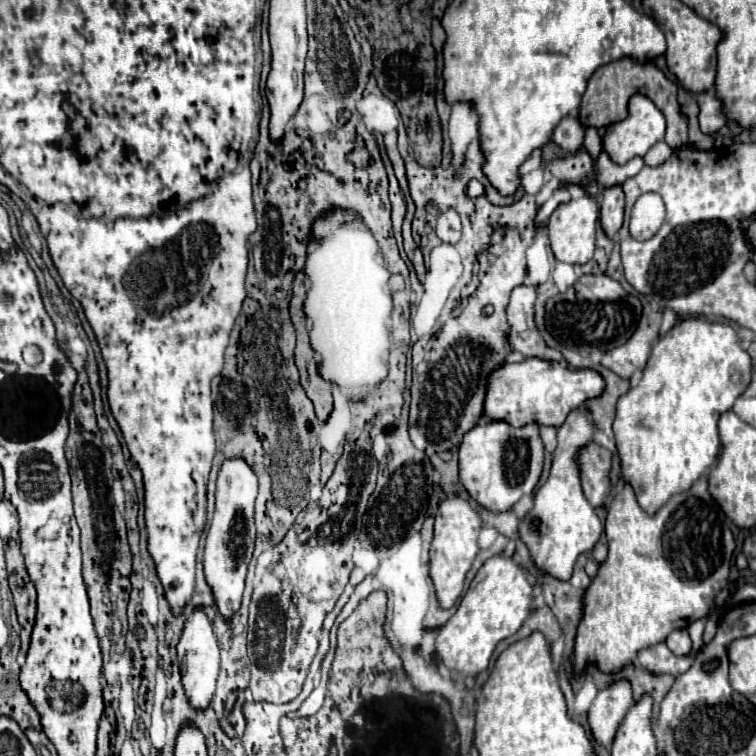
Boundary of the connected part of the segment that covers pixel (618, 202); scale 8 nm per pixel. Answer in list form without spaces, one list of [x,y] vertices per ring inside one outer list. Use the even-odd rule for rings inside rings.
[[[621,186],[605,188],[603,190],[603,204],[601,204],[601,228],[609,240],[623,226],[623,190]]]

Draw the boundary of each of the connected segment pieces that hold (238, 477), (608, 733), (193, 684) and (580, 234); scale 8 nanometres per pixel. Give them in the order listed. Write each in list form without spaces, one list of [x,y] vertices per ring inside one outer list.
[[[239,456],[227,458],[219,470],[217,476],[217,510],[211,520],[211,528],[205,542],[205,576],[209,586],[213,588],[215,602],[219,606],[219,612],[229,618],[235,614],[241,606],[241,594],[245,586],[245,574],[247,566],[253,554],[255,546],[255,520],[253,520],[253,508],[255,498],[259,490],[259,478],[255,470]]]
[[[627,678],[615,680],[607,688],[597,692],[597,698],[589,708],[589,726],[595,740],[605,746],[613,742],[615,732],[625,712],[629,710],[629,704],[633,704],[633,692]]]
[[[195,608],[193,614],[187,618],[177,652],[179,652],[179,666],[181,666],[185,694],[191,702],[191,706],[201,710],[211,702],[211,698],[215,694],[215,680],[219,674],[219,644],[215,638],[213,620],[205,614],[203,608]]]
[[[583,196],[581,200],[569,200],[565,204],[559,204],[547,222],[549,240],[551,240],[551,248],[555,252],[555,258],[561,262],[569,262],[569,264],[589,262],[593,258],[593,250],[595,250],[597,222],[599,222],[599,208],[591,196]]]

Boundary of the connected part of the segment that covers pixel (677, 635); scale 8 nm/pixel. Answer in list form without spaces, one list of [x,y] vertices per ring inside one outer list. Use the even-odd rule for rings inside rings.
[[[675,630],[675,632],[671,632],[665,642],[667,642],[667,646],[669,646],[669,650],[673,654],[689,654],[691,648],[693,648],[693,642],[691,642],[687,630]]]

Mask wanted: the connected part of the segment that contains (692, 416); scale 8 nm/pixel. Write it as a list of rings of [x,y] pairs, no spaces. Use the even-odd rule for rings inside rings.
[[[691,316],[691,318],[683,318],[681,322],[677,322],[665,336],[659,338],[659,342],[651,350],[651,356],[649,356],[649,362],[647,362],[647,366],[643,370],[641,382],[619,398],[619,402],[617,402],[617,416],[615,416],[615,422],[613,422],[613,432],[615,432],[615,440],[617,440],[623,480],[629,480],[629,484],[633,484],[633,490],[637,492],[637,500],[639,500],[641,508],[645,508],[645,512],[657,512],[657,508],[661,508],[673,494],[683,492],[685,488],[691,488],[691,484],[707,470],[707,466],[711,466],[715,462],[715,458],[719,454],[719,434],[717,434],[719,416],[733,408],[735,400],[743,394],[745,384],[749,384],[749,380],[751,380],[751,356],[741,348],[739,336],[729,324],[717,324],[717,322],[711,322],[707,318],[693,318]],[[733,370],[739,370],[743,374],[743,382],[741,384],[733,384],[729,380],[729,374]]]

